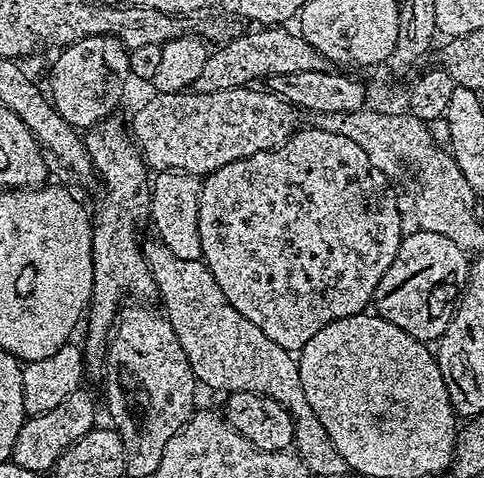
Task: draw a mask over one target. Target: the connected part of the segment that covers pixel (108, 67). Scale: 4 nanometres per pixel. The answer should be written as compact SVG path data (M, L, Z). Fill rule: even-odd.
M89 36L64 46L58 53L60 55L51 67L47 86L49 100L56 112L79 131L86 131L112 116L116 112L123 83L130 74L129 55L118 38Z

